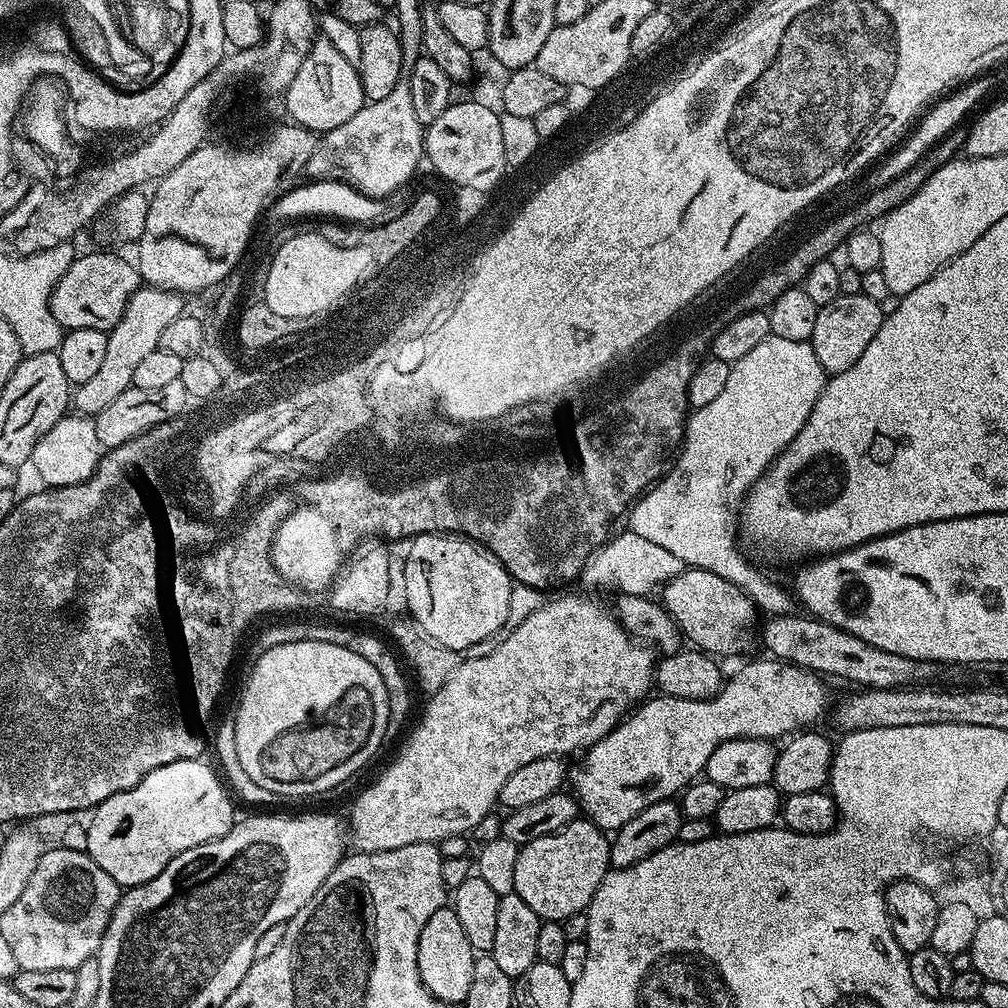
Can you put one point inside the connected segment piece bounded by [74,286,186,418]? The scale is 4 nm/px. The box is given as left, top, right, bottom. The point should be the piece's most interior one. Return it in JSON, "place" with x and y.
{"place":[150,309]}

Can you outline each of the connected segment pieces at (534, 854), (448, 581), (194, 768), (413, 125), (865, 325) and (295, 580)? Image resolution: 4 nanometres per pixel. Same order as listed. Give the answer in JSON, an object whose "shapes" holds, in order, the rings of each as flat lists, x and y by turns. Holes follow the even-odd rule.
{"shapes":[[[578,818,546,838,519,845,518,862,514,862,512,891,538,914,541,920,564,921,570,914,587,909,598,886,610,871,612,846,609,837,591,820]],[[439,532,417,536,408,546,408,557,404,560,404,600,412,611,409,612,411,619,419,622,430,638,460,654,463,648,472,650,483,640,493,639,497,635,495,632,509,623,510,594,514,581,491,552,459,534]],[[203,759,179,760,166,766,158,766,142,778,130,790,114,794,106,798,91,813,87,821,88,855,114,882,125,889,150,882,174,857,182,854,182,850,190,850,194,846,202,846,214,838,222,838,233,826,232,800,229,789,222,783,221,777,211,772,204,765]],[[401,78,386,97,365,103,349,121,342,122,342,125,336,126,334,130,323,133,319,137,314,154,307,162,305,175,314,180,338,180,376,199,388,198,388,195,402,187,411,178,420,160,422,162,424,158,425,129,418,122,414,102,411,101,411,84,409,79]],[[860,292,840,295,834,298,834,302,819,305,816,309,814,334,810,343,818,362,822,362,825,373,837,376,850,370,850,366,854,366,854,362,862,358,866,346,870,346,874,334,878,334,885,315,885,309,881,304,874,302,874,298,866,298]],[[298,507,275,529,271,555,278,574,288,586,298,587,311,594,317,594,323,588,324,591,331,589,344,563,340,558,340,544,336,544,336,536,332,536,328,520,320,520,316,512,301,512],[304,520,314,524,304,524]]]}

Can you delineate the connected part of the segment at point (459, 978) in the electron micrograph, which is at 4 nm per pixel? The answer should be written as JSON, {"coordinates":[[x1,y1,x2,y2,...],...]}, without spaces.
{"coordinates":[[452,907,439,908,426,921,426,926,422,926,422,934,418,938,418,974,434,998,450,1002,453,1006,463,1005,464,999,470,994,470,981,474,975,477,955]]}

